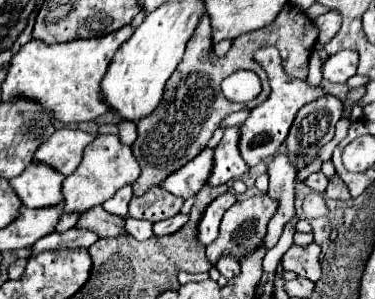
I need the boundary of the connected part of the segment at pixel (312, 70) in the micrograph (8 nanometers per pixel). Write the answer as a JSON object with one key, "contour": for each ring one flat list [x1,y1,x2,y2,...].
{"contour":[[315,53,309,59,309,75,307,75,309,87,317,87,321,83,321,79,323,79,323,75,321,75,321,59,319,59,319,53]]}

